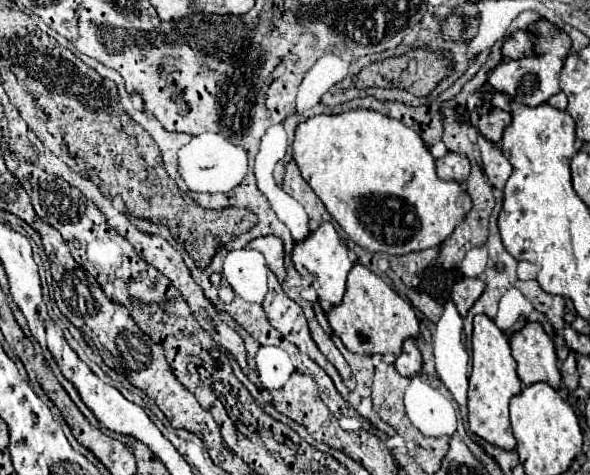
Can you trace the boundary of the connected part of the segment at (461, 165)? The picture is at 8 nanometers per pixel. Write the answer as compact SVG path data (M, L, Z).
M448 151L442 159L436 161L436 167L438 167L438 177L444 181L464 183L470 175L470 161L462 153Z

